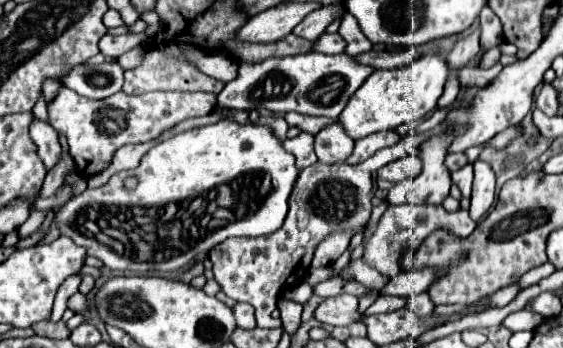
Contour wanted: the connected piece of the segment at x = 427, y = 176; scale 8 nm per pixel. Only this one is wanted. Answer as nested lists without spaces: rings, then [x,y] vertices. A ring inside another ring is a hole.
[[[451,128],[437,138],[431,138],[421,146],[421,160],[423,160],[423,172],[417,178],[397,182],[389,194],[387,200],[391,204],[431,204],[439,206],[447,196],[451,188],[449,170],[445,168],[443,160],[447,156],[447,146],[459,134],[463,128]]]

